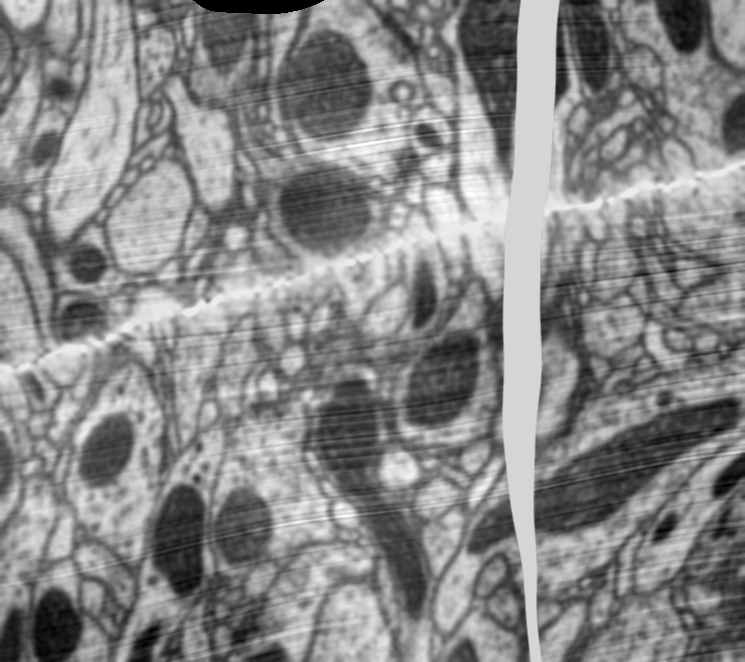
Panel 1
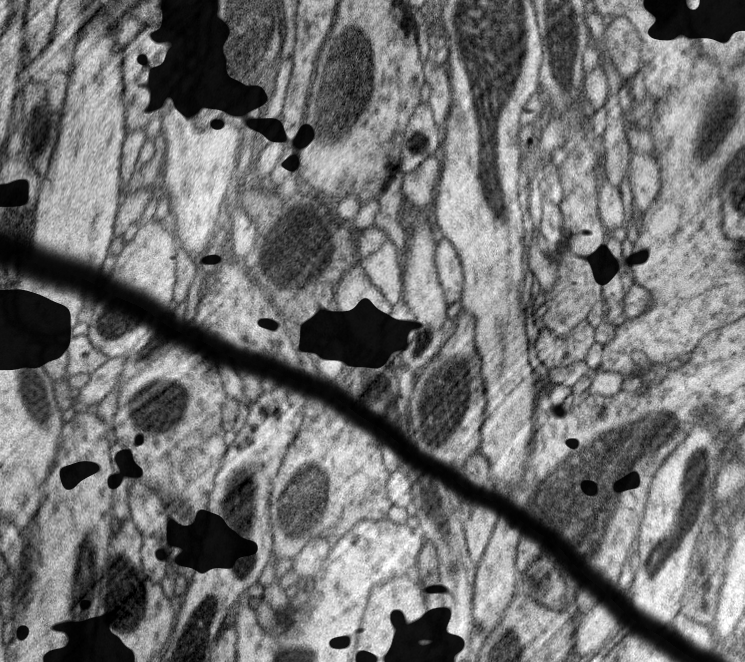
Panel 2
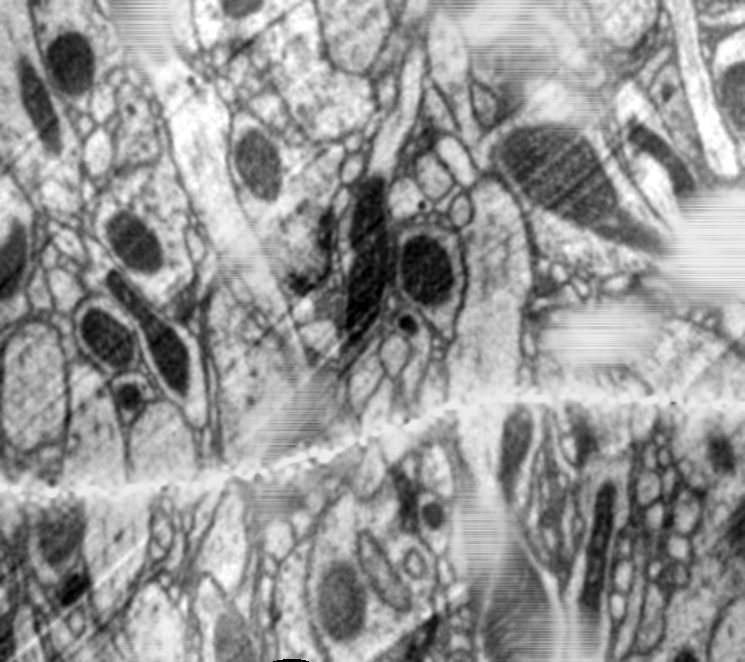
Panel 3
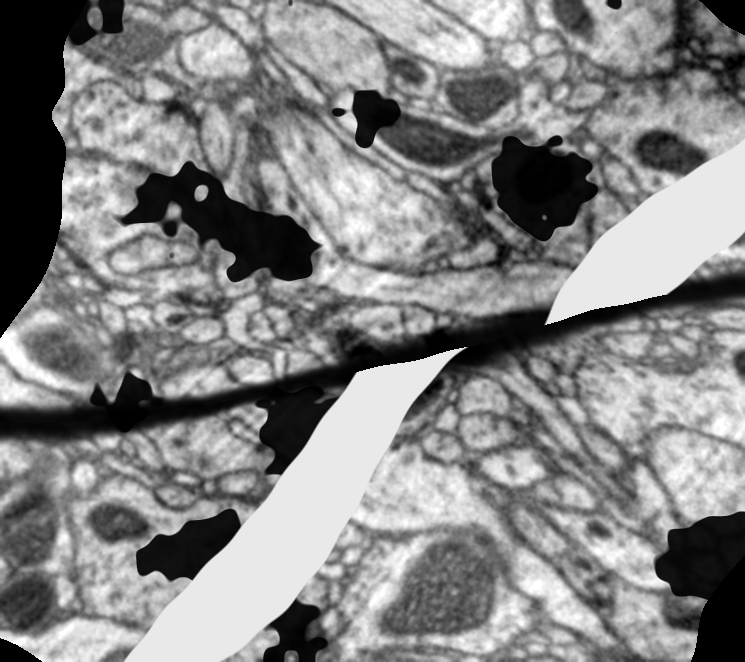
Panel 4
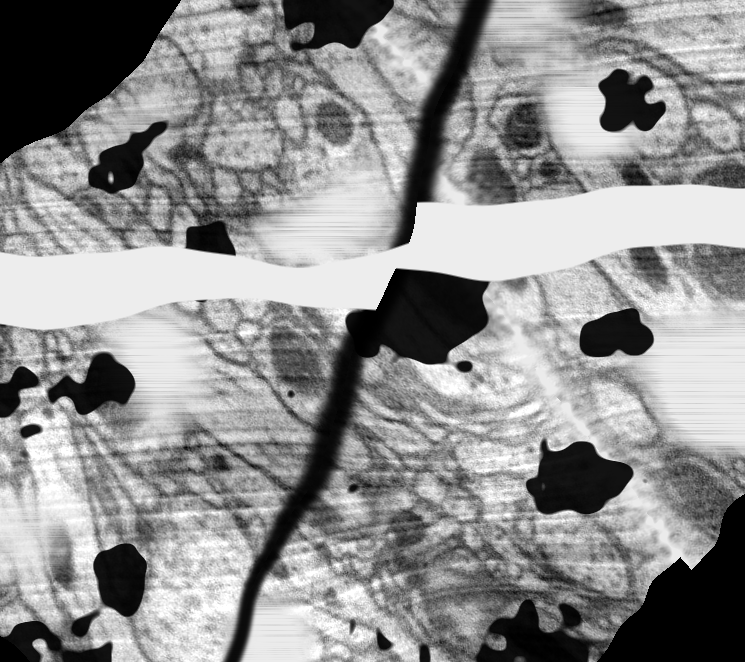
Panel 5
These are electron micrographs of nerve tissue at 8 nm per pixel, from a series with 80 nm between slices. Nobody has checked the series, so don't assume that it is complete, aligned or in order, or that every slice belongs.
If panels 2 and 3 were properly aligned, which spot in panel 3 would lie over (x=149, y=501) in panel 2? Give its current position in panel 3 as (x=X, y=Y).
(x=109, y=148)

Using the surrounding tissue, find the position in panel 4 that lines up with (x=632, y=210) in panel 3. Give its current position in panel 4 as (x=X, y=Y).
(x=380, y=654)

